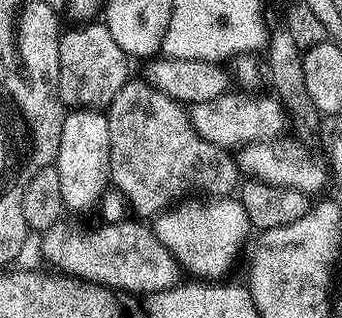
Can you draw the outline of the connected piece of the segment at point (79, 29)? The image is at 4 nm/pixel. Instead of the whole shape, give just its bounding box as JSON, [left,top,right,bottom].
[58,22,130,109]

